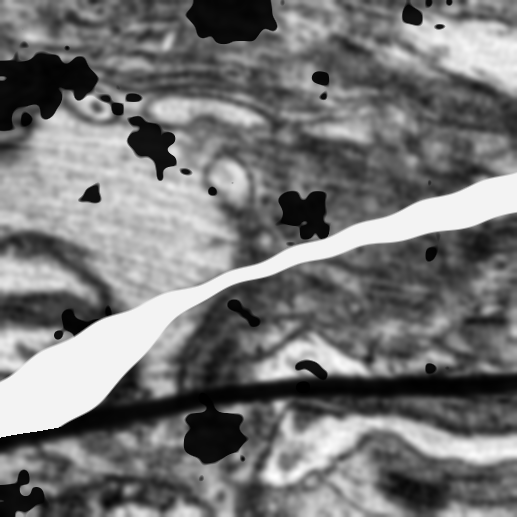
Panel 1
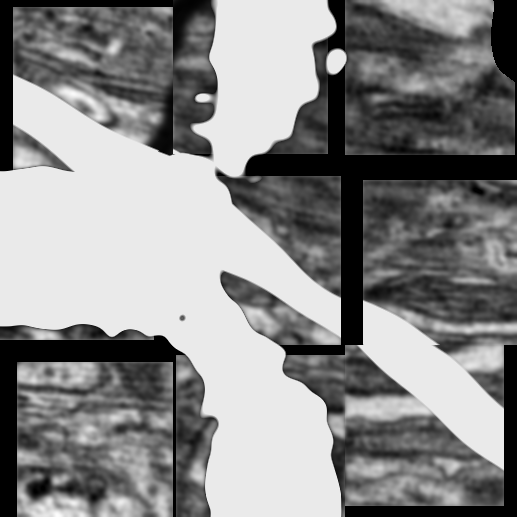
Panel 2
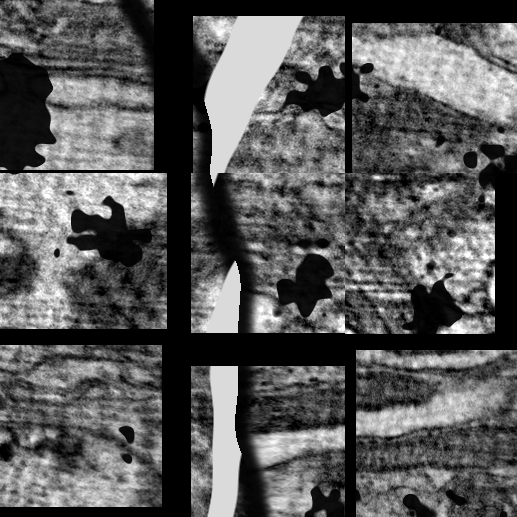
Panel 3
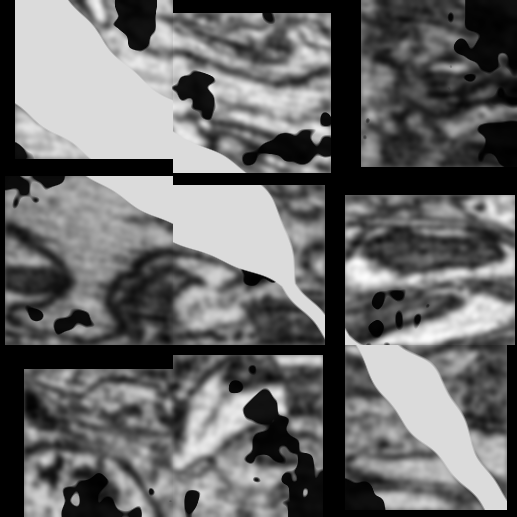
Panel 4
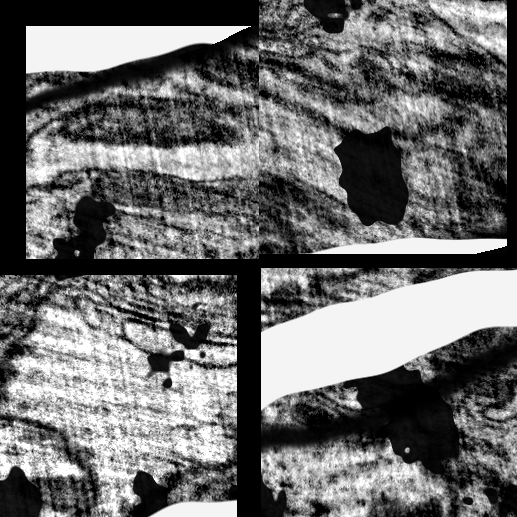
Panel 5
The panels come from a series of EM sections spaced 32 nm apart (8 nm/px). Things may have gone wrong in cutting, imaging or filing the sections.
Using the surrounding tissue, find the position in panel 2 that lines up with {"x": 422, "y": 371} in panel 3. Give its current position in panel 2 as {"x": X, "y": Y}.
{"x": 478, "y": 337}

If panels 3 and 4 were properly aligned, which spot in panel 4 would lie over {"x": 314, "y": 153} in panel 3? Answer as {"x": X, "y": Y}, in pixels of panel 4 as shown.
{"x": 298, "y": 70}

